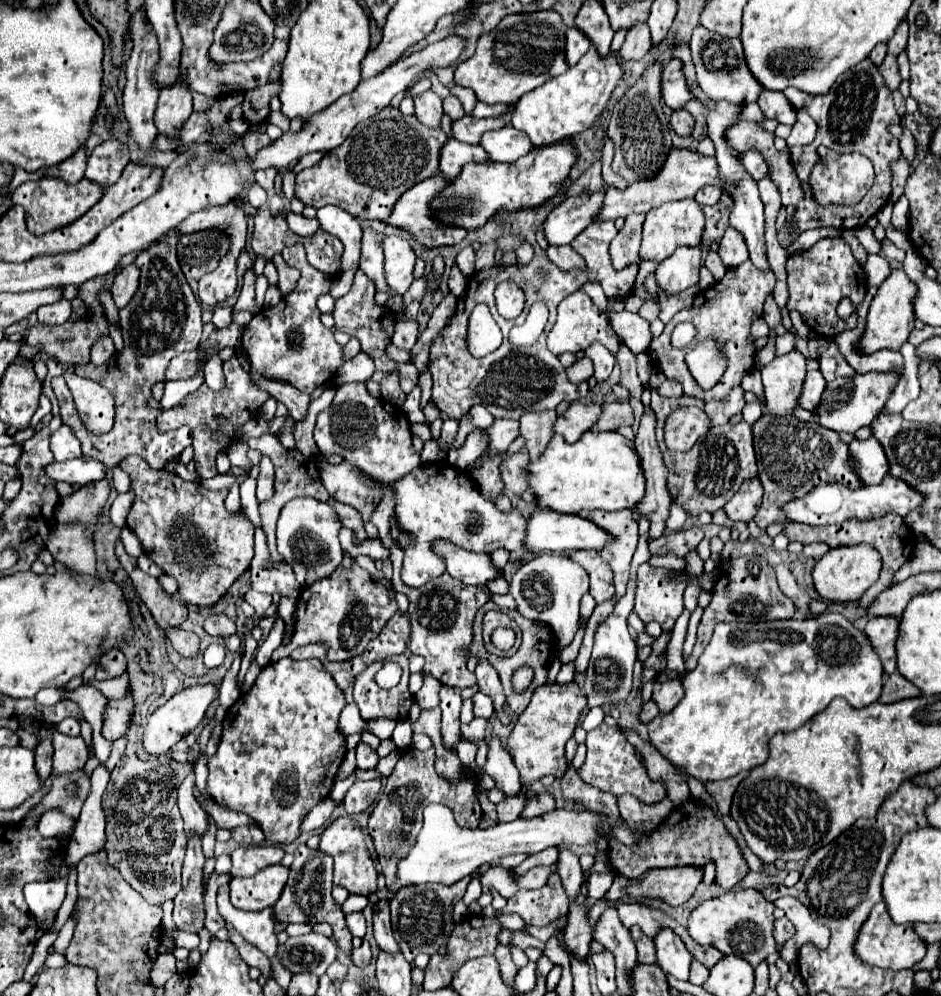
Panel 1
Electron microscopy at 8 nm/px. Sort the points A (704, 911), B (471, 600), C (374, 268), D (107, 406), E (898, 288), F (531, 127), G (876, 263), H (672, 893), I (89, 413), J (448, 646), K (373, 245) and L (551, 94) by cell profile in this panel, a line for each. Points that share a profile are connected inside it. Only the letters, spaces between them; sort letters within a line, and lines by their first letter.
A
B J
C K
D I
E
F L
G
H

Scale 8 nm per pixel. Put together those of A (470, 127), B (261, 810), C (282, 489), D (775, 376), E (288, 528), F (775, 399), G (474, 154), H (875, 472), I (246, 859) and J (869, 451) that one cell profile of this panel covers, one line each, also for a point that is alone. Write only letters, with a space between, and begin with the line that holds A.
A
B
C
D F
E
G
H J
I

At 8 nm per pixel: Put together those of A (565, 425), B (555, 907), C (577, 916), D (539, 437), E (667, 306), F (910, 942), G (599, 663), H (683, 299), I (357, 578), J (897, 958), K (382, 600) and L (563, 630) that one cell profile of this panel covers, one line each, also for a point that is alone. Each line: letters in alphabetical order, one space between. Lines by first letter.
A
B
C
D
E H
F J
G
I K
L

